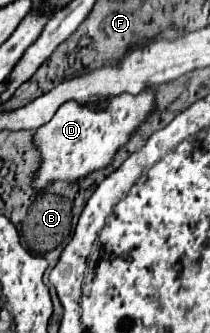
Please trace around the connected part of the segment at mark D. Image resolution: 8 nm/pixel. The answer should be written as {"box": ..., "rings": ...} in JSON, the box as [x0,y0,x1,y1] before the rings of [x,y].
{"box":[33,88,154,192],"rings":[[[144,88],[138,96],[120,94],[110,102],[104,102],[104,108],[78,106],[76,102],[62,104],[54,118],[36,130],[34,142],[40,150],[42,164],[36,172],[33,188],[40,192],[56,181],[74,183],[82,179],[82,176],[104,168],[114,158],[116,150],[128,142],[130,134],[152,112],[152,104],[154,88]]]}

